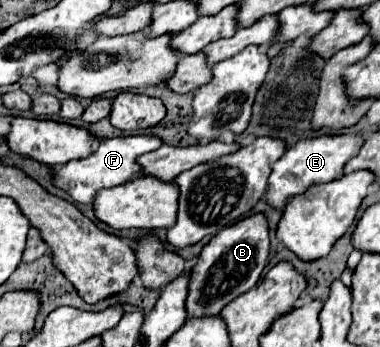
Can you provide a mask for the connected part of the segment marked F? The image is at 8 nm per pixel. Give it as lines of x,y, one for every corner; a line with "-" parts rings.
127,135
127,137
101,139
97,143
97,147
93,147
89,157
75,159
75,161
69,161
65,165
51,167
53,185
63,189
65,193
69,193
77,203
91,203
93,193
97,193
97,189
115,187
115,185
127,183
133,177
137,177
137,173
141,171
141,167
135,163
137,157
143,155
143,153
149,153
157,147
161,147
161,139
153,137
153,135

